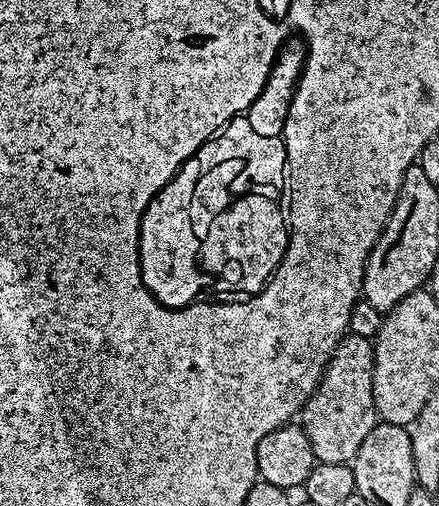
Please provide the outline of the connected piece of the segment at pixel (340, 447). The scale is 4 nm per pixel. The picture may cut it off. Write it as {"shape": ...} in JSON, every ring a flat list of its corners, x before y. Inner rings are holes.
{"shape":[[349,332,334,348,316,391,306,400,298,415,298,422,310,440,310,448,314,448,317,462,342,464,351,463,358,448,362,448,362,440,370,436,377,421,374,408,374,342]]}

